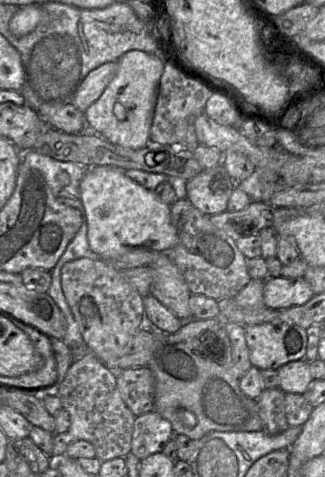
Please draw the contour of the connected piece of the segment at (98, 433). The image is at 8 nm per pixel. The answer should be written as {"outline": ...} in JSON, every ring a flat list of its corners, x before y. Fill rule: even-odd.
{"outline":[[87,354,79,360,73,361,55,393,61,401,62,408,69,414,71,424,66,432,54,434,51,456,65,454,68,445,77,440,90,442,100,461,108,461,116,457,124,458,131,452,133,425,136,417,121,398,116,382,116,372,111,372,97,357]]}

